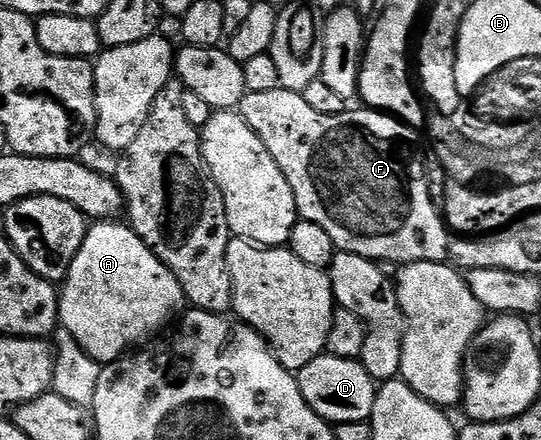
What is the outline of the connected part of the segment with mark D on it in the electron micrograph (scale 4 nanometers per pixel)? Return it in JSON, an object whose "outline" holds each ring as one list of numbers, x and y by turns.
{"outline":[[325,354,307,364,296,376,296,381,304,401,329,424,371,421,378,384,359,360]]}

